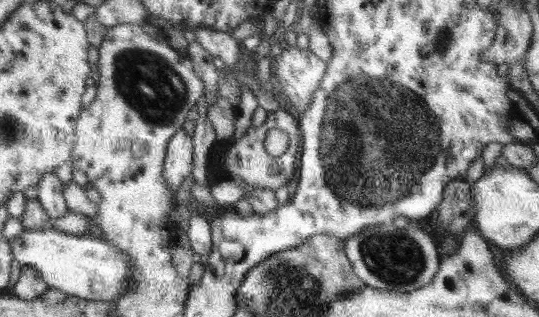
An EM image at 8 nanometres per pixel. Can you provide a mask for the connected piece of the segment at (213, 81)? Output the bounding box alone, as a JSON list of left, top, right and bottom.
[186,43,221,101]

